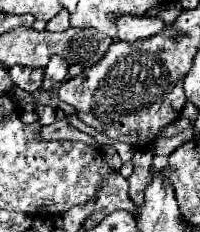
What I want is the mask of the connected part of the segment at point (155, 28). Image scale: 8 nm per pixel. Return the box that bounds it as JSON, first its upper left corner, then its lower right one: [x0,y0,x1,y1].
[115,16,165,42]

